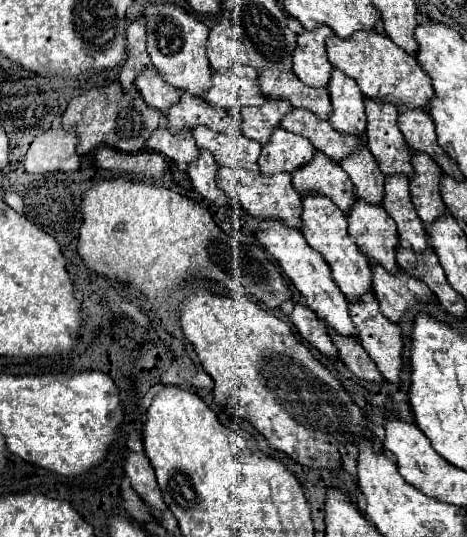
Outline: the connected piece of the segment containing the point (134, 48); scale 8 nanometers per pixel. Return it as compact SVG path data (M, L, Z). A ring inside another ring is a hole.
M135 19L127 25L127 59L121 65L119 81L123 89L129 89L137 73L151 65L151 59L145 51L145 27L141 19Z

